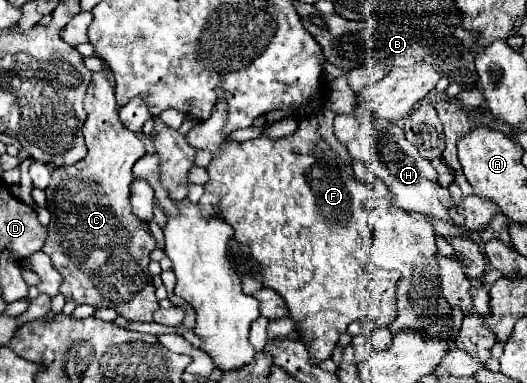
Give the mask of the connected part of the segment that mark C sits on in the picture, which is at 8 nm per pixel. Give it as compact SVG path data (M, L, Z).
M105 63L105 69L103 71L97 71L97 73L93 73L93 77L91 77L91 83L89 83L89 89L87 89L87 95L85 95L85 113L87 113L87 121L85 121L85 127L83 127L83 135L85 135L85 145L87 145L87 157L85 159L81 159L81 161L77 161L77 163L73 163L73 165L69 165L69 167L55 167L53 169L53 183L47 187L47 209L49 209L49 213L51 213L51 221L49 221L49 235L47 235L47 241L45 241L45 247L43 247L43 251L51 257L51 261L53 261L53 265L55 265L55 269L61 273L61 277L63 277L63 285L61 285L61 293L65 295L65 299L73 299L75 303L89 303L89 305L93 305L93 307L113 307L121 317L125 317L125 319L131 319L131 321L143 321L143 323L151 323L153 321L153 313L155 311L159 311L159 299L155 297L155 287L153 287L153 275L149 273L149 269L147 269L147 265L149 265L149 253L157 247L157 243L155 243L155 239L153 239L153 235L151 235L151 231L147 229L147 225L141 221L141 219L137 219L135 215L133 215L133 211L131 211L131 183L133 183L133 171L131 171L131 167L133 167L133 163L137 161L137 159L141 159L143 155L145 155L145 145L143 145L143 141L137 137L137 133L133 133L133 131L127 131L127 127L123 127L123 123L121 123L121 119L119 119L119 109L121 109L121 105L117 103L117 99L115 99L115 87L111 85L111 79L109 79L109 71L111 71L111 67L109 67L109 63Z

